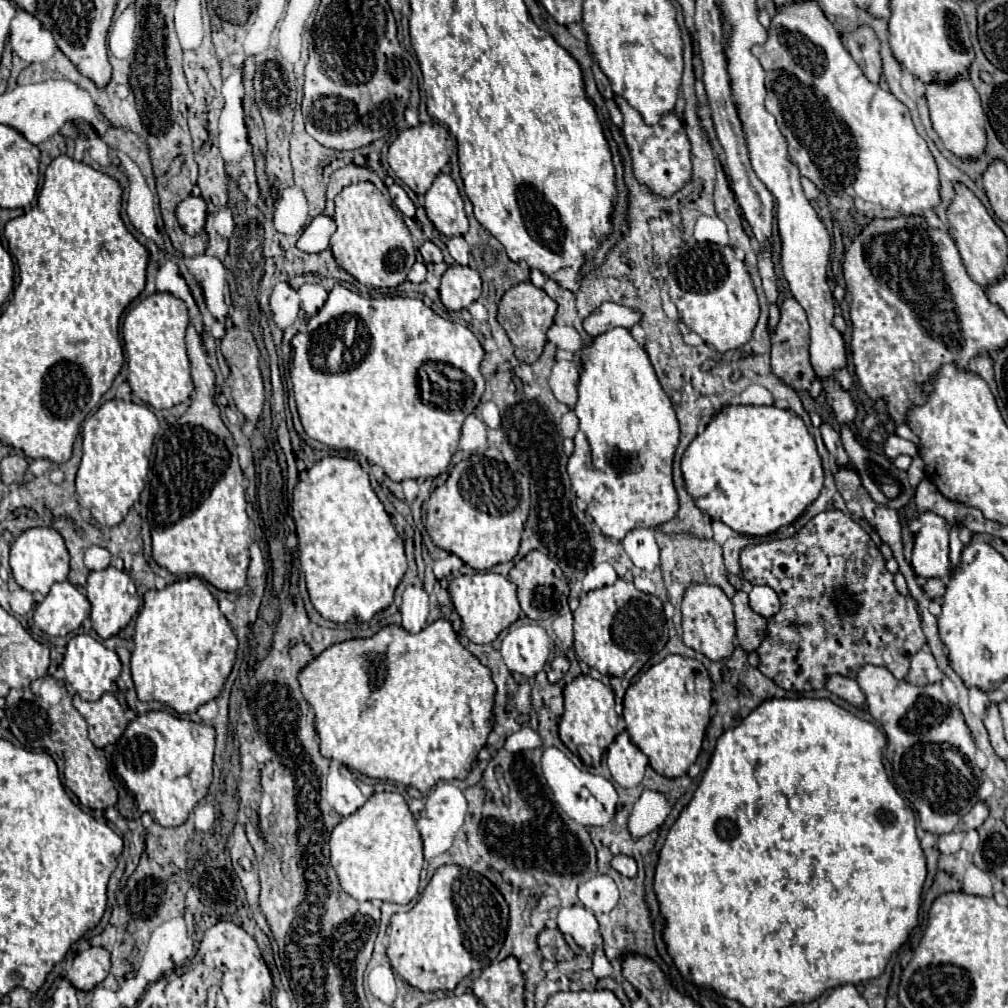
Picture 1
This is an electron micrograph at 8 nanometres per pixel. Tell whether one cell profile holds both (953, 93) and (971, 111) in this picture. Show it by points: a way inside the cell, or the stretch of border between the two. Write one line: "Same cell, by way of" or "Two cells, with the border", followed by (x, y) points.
Same cell, by way of (957, 108)

